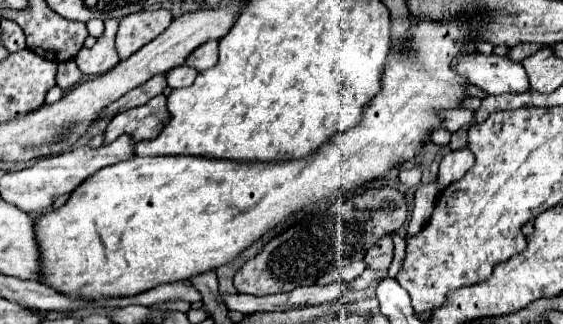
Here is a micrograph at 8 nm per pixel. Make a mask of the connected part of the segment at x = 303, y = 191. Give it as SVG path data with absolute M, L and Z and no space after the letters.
M411 19L411 43L413 47L407 49L407 53L389 53L389 61L383 73L383 87L381 93L365 107L363 113L363 121L361 125L337 135L331 143L323 145L317 153L299 159L299 161L285 161L285 163L237 163L237 161L219 161L219 159L205 159L205 157L133 157L129 161L119 161L117 165L105 167L97 173L93 173L93 177L87 177L67 199L65 205L61 205L59 209L51 209L45 211L43 215L39 215L35 219L35 229L37 229L37 245L41 245L41 283L49 285L51 289L71 297L71 299L81 299L81 301L103 301L103 299L117 299L117 297L131 297L131 295L139 295L143 291L149 291L157 285L163 283L175 283L175 281L187 281L191 277L195 277L197 273L207 273L213 271L229 261L233 261L243 249L247 249L253 241L257 241L263 233L267 233L271 227L279 225L283 219L287 219L291 213L313 205L321 199L335 199L339 195L345 193L353 193L355 189L367 185L373 179L383 177L385 173L389 173L393 167L399 167L399 163L413 159L421 147L423 141L429 139L429 131L435 127L441 127L439 117L435 115L439 109L459 109L461 107L461 99L467 97L465 93L465 85L467 81L455 71L451 71L451 59L457 53L469 53L469 47L459 47L459 41L465 41L467 37L471 37L469 29L469 19L449 19L449 21L423 21L423 19Z

